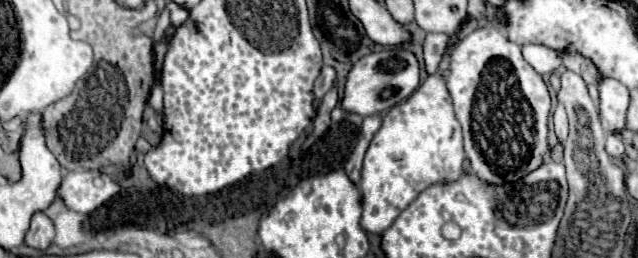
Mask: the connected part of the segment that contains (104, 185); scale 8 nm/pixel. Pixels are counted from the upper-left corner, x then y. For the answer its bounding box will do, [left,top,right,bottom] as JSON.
[59,170,119,214]

